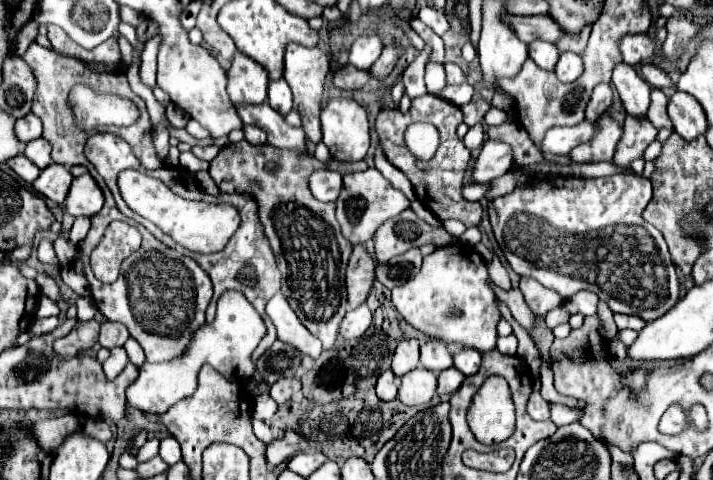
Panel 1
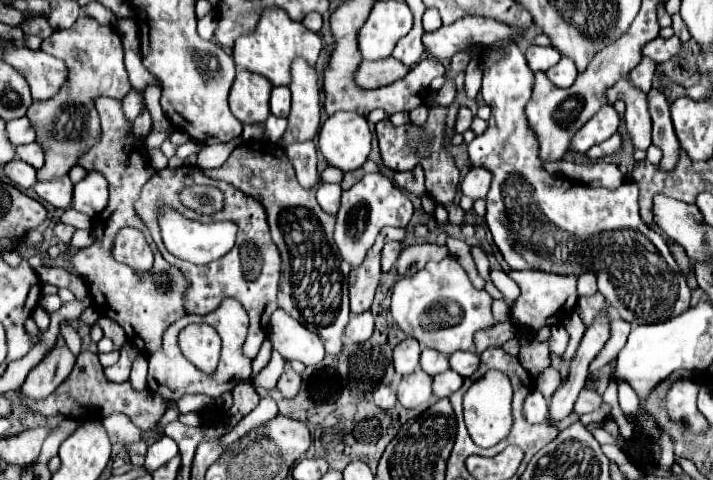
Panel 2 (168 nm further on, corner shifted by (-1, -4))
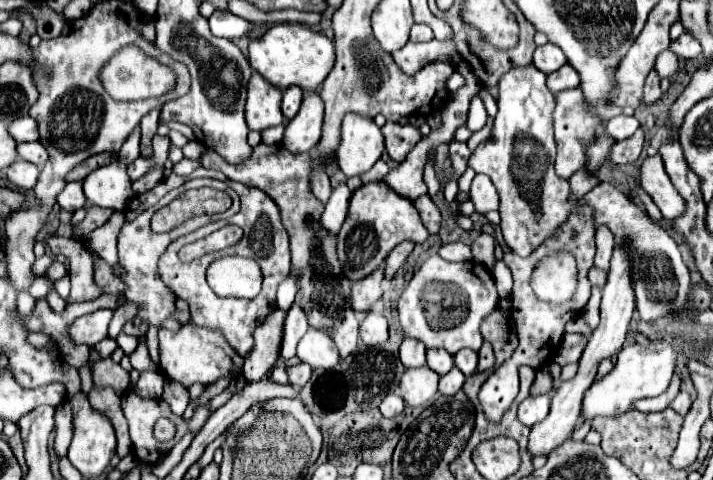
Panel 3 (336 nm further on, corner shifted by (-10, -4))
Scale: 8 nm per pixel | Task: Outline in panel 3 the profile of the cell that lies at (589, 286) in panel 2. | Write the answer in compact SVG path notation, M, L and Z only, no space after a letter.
M598 228L596 230L596 258L594 258L594 266L598 270L608 272L612 252L614 252L614 236L612 236L612 232L608 232L608 228Z

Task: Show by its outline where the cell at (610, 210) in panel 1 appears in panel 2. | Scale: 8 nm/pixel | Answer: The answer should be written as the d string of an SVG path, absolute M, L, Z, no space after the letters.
M519 46L491 50L481 62L483 70L483 100L491 108L487 130L469 144L469 160L473 166L483 166L493 174L487 194L487 226L493 234L497 248L513 270L545 270L559 274L583 274L585 270L597 272L599 292L611 302L625 322L657 324L687 312L691 306L691 292L679 270L665 238L655 228L643 224L639 216L639 188L635 182L623 182L617 190L593 188L579 184L571 178L557 178L543 168L539 154L539 140L527 124L525 106L531 98L535 76Z

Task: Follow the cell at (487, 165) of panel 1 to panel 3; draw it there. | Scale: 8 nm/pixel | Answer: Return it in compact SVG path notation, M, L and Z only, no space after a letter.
M476 174L470 188L470 200L476 206L476 212L486 214L490 210L498 210L498 192L492 186L492 180L486 174Z

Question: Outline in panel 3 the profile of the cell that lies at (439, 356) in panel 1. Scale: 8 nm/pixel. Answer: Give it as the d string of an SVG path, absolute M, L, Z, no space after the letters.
M428 350L428 366L438 372L440 376L444 376L446 372L450 372L454 368L454 358L444 352L444 350Z

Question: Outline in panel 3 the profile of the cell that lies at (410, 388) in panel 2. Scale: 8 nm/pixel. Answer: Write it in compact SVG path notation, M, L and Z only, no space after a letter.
M428 366L406 370L400 380L404 402L408 406L422 406L430 402L438 394L438 380L440 376Z

